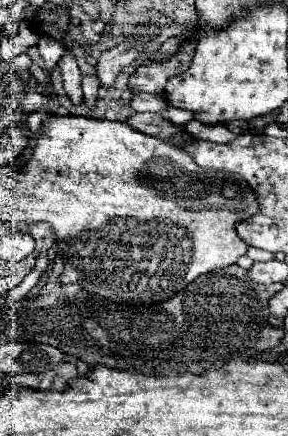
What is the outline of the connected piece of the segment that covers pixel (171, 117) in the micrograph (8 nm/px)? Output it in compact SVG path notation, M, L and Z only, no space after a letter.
M169 107L169 113L165 115L167 121L171 121L173 125L179 125L179 127L183 127L185 123L189 123L193 117L195 117L195 113L185 111L185 109L175 109L175 107Z

